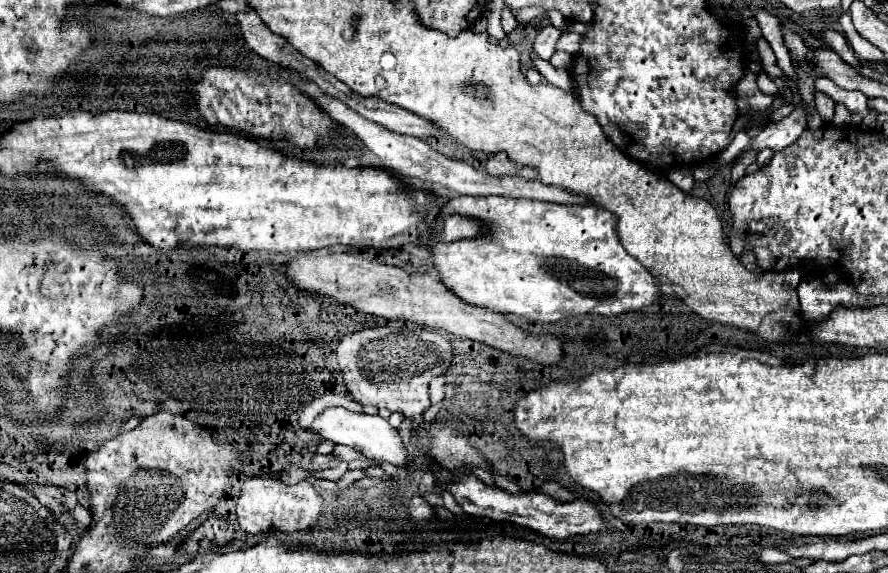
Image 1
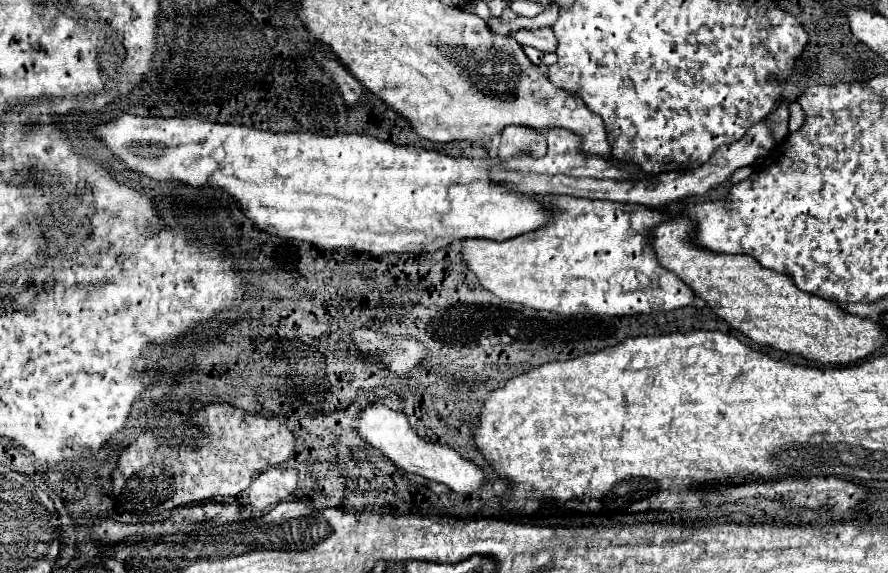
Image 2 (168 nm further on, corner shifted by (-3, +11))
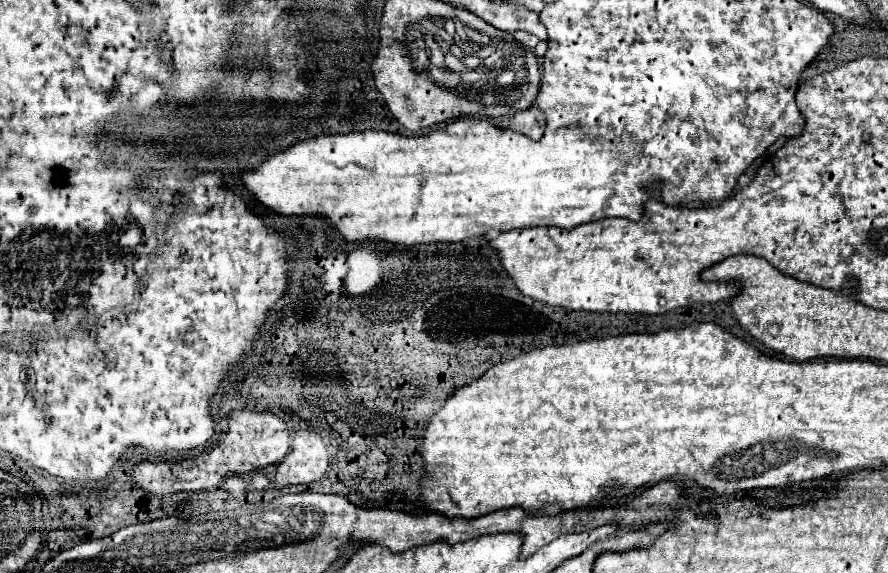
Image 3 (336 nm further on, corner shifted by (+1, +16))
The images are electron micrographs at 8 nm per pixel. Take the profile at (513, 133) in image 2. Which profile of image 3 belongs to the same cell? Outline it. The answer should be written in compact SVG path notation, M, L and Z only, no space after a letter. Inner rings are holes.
M534 102L528 110L516 112L516 114L510 118L508 128L510 128L510 130L516 130L516 132L526 134L526 136L528 136L528 138L532 138L532 140L540 140L540 138L544 136L546 118L544 118L542 110L538 108L538 104Z

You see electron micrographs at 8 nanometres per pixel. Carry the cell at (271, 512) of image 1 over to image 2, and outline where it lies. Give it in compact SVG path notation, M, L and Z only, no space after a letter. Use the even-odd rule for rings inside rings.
M272 467L254 477L248 489L250 505L254 509L266 509L278 501L292 497L296 487L298 487L298 475L294 469Z

